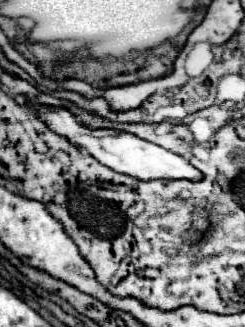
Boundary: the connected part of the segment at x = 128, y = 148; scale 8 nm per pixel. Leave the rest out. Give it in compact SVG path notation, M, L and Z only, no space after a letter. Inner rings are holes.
M34 106L36 116L44 118L46 124L52 128L52 132L58 132L60 136L66 136L72 144L78 144L80 148L84 148L88 154L92 154L100 164L112 168L114 172L132 176L136 180L192 180L198 182L202 180L202 172L198 168L194 168L186 158L182 158L180 154L174 154L158 144L146 142L134 134L128 132L120 132L120 130L88 130L86 126L82 126L78 122L78 118L74 114L70 114L64 108L54 108L54 112L50 112L50 108L46 106Z

